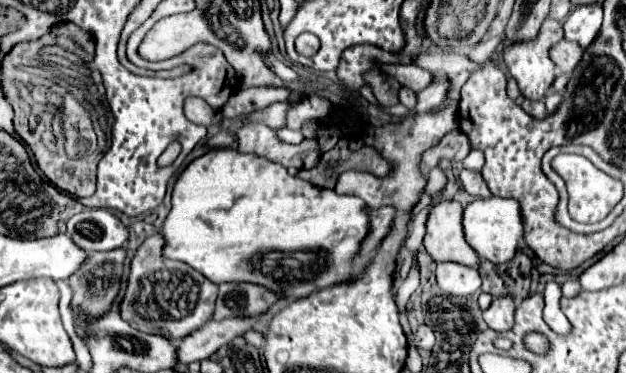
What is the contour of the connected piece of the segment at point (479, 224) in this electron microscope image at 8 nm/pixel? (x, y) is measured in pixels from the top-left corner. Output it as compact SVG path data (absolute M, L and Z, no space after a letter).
M476 199L464 209L464 235L470 247L484 259L500 265L514 259L522 241L522 211L516 199Z

